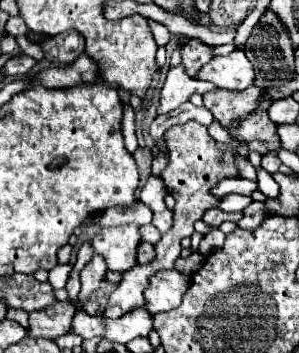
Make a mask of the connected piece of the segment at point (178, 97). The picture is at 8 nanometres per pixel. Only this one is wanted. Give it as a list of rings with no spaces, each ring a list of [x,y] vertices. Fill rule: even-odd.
[[[183,65],[178,67],[170,67],[166,83],[162,87],[160,93],[160,105],[158,105],[158,115],[168,113],[172,109],[176,109],[178,105],[186,103],[188,97],[192,93],[208,93],[208,91],[216,91],[216,85],[208,83],[208,81],[200,81],[200,79],[192,79],[186,75]]]

